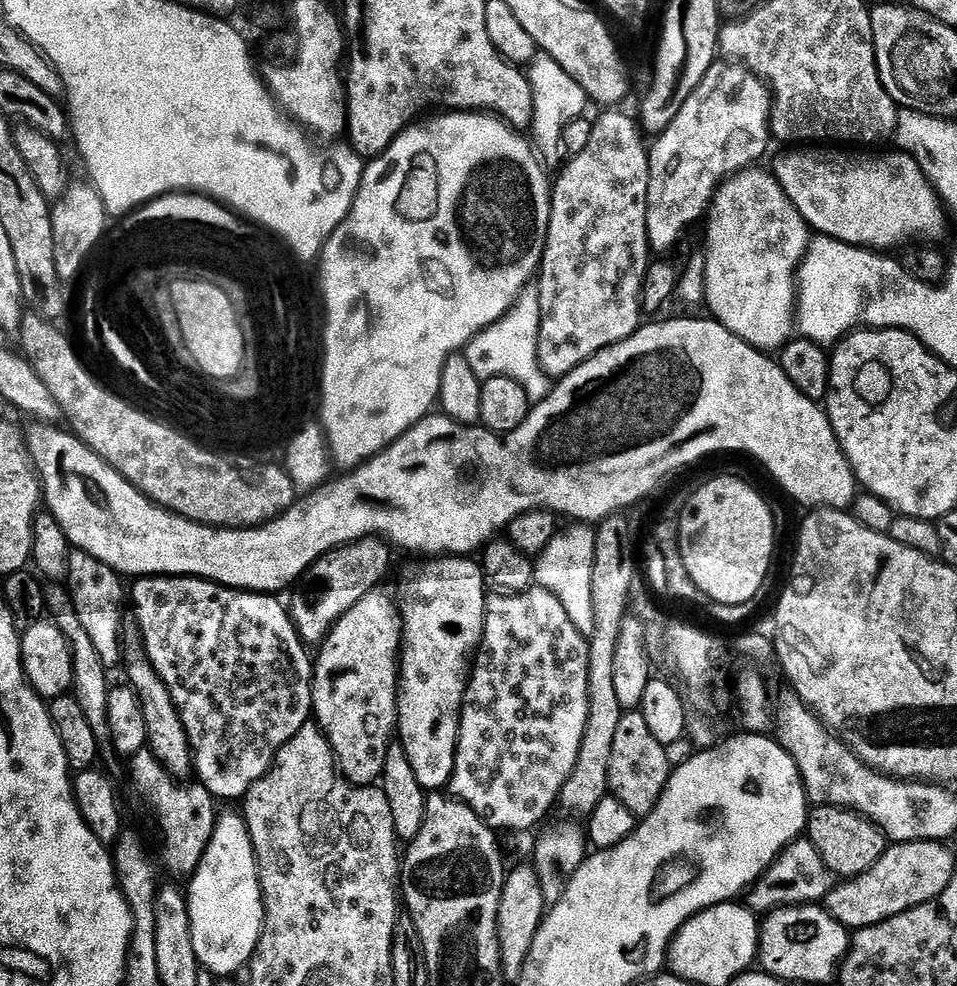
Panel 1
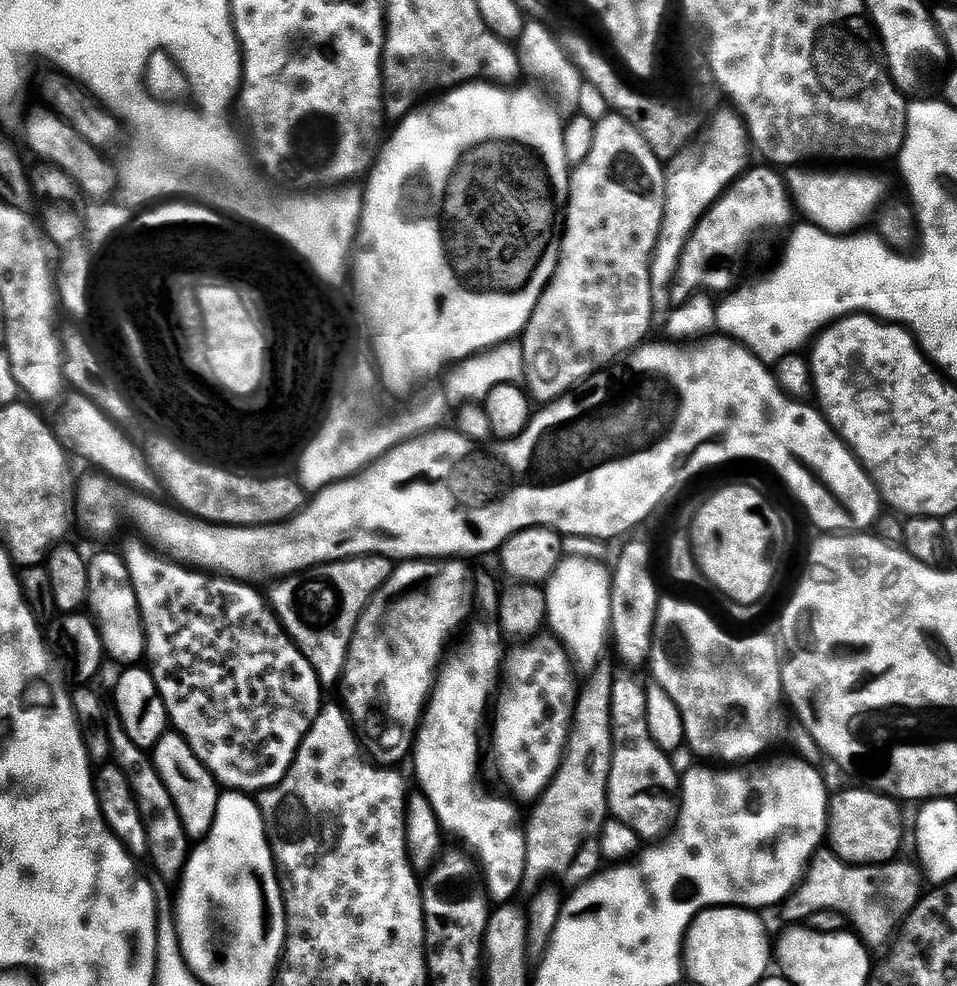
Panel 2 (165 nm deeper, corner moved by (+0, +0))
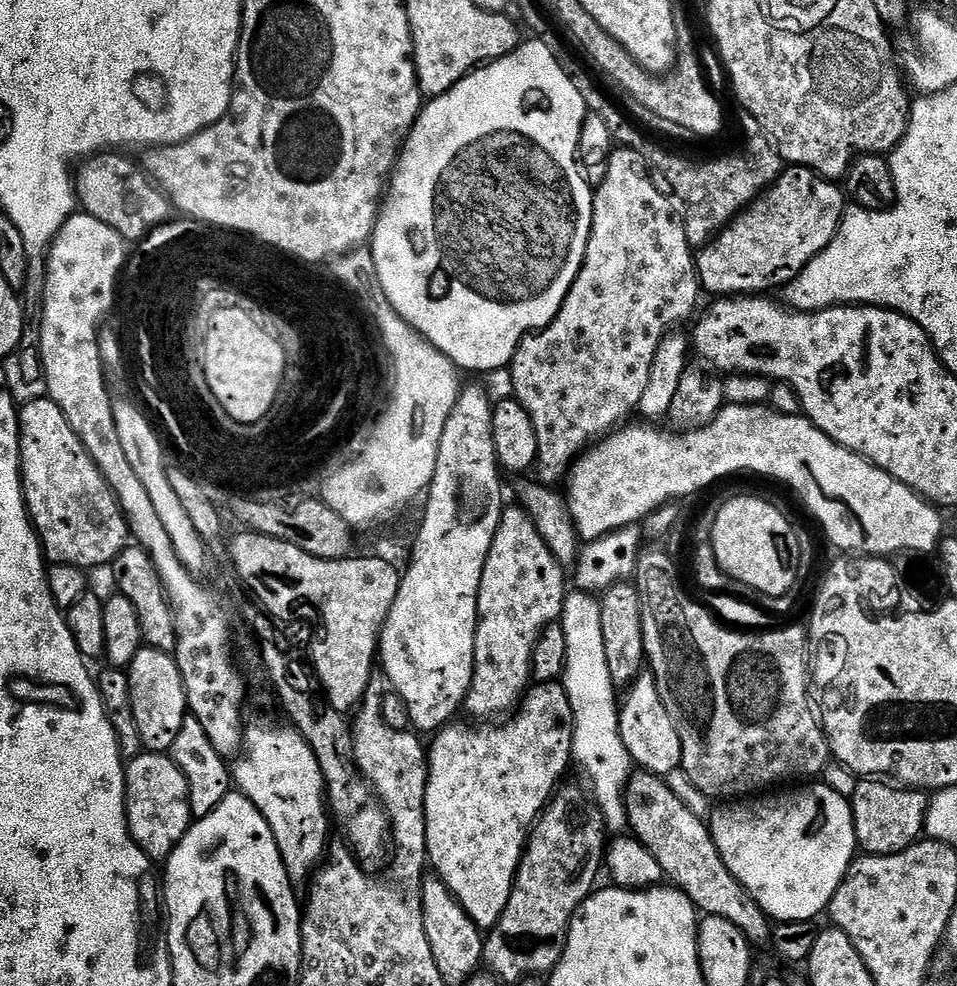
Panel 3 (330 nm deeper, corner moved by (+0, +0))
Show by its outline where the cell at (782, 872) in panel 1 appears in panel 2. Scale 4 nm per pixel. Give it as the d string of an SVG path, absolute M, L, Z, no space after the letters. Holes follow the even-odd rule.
M821 850L808 863L808 870L804 874L799 886L790 893L779 909L780 916L788 926L803 925L810 918L810 914L819 912L835 912L843 916L850 925L851 931L864 941L869 949L887 949L895 941L899 930L904 925L904 919L914 910L926 891L926 877L919 863L897 858L887 864L848 864L842 858L835 856L831 850Z

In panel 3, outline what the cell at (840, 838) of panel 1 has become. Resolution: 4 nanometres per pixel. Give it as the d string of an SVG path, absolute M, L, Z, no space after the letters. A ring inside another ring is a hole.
M860 778L856 781L850 803L859 851L870 856L889 856L906 850L921 839L930 796L927 791L893 786L880 778Z

